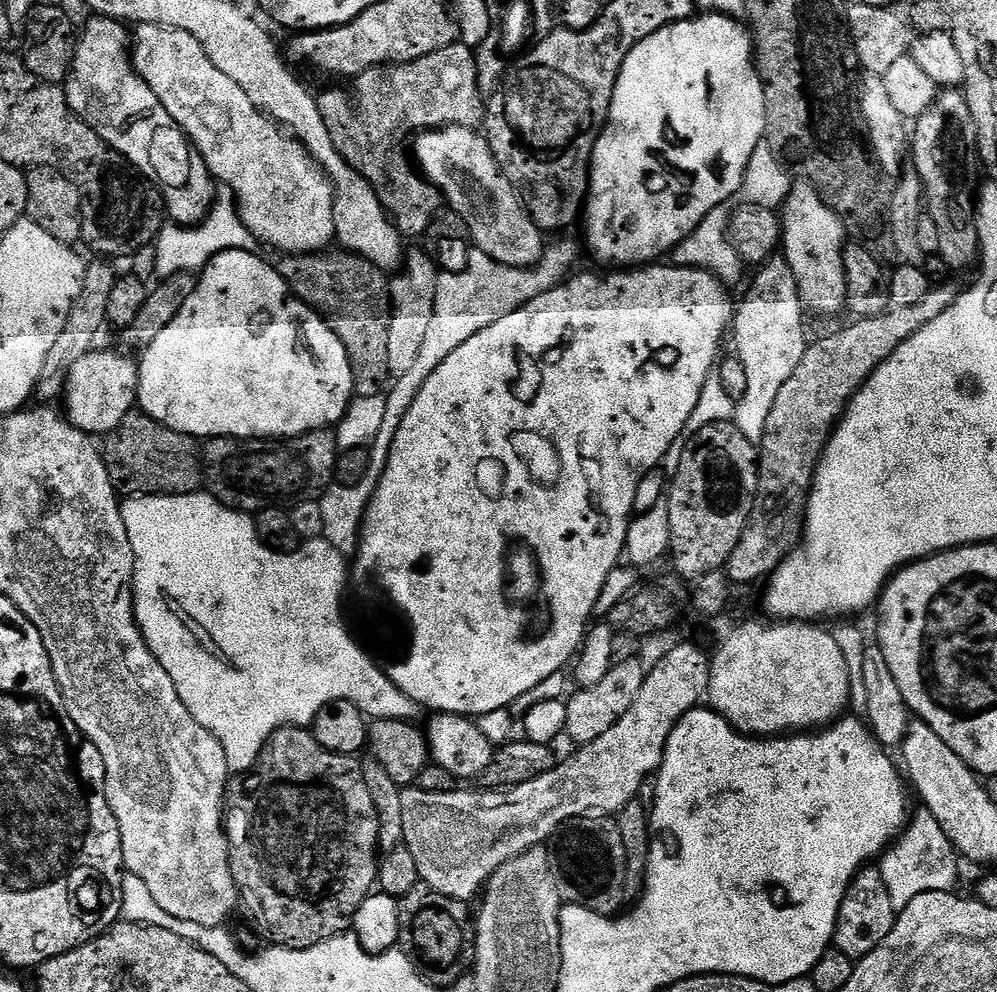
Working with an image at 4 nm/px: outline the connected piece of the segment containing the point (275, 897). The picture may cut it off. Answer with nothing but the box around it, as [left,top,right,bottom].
[226,728,378,950]

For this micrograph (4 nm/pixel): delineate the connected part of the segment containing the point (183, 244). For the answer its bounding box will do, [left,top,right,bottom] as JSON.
[154,186,258,278]

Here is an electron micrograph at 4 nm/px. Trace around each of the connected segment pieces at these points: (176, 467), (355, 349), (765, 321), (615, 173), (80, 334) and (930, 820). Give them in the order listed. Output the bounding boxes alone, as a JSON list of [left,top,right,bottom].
[[104,410,204,497],[274,250,392,396],[734,254,806,442],[582,14,766,270],[34,258,118,406],[878,808,959,912]]

